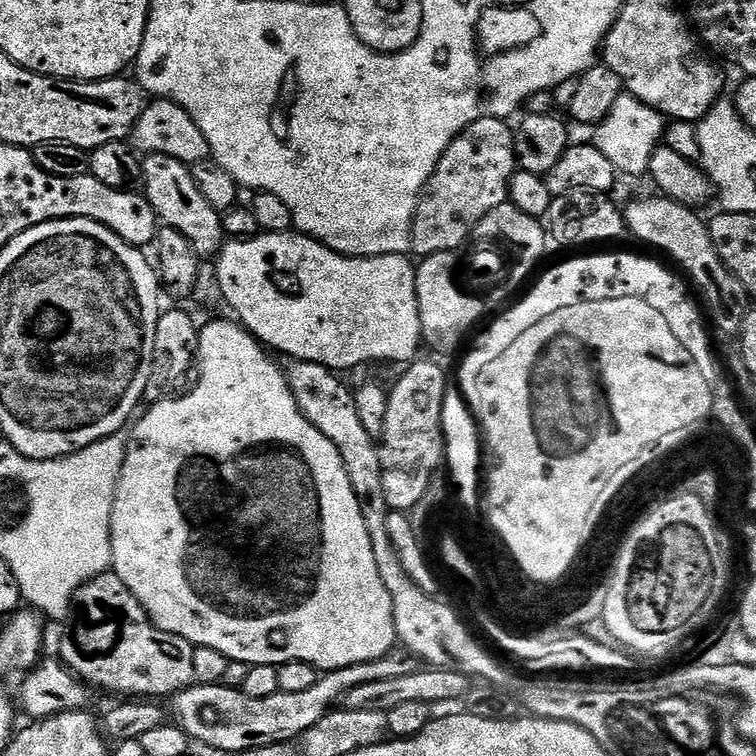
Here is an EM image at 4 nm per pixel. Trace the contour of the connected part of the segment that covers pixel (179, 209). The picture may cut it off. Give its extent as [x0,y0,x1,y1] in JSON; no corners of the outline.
[142,154,226,258]

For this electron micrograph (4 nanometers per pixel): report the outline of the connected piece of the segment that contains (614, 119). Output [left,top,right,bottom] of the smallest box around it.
[590,94,666,177]

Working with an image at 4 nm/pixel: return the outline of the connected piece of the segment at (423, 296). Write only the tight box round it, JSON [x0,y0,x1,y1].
[416,252,486,352]

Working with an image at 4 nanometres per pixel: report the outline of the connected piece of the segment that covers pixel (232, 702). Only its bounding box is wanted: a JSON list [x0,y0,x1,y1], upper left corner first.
[171,650,422,754]

